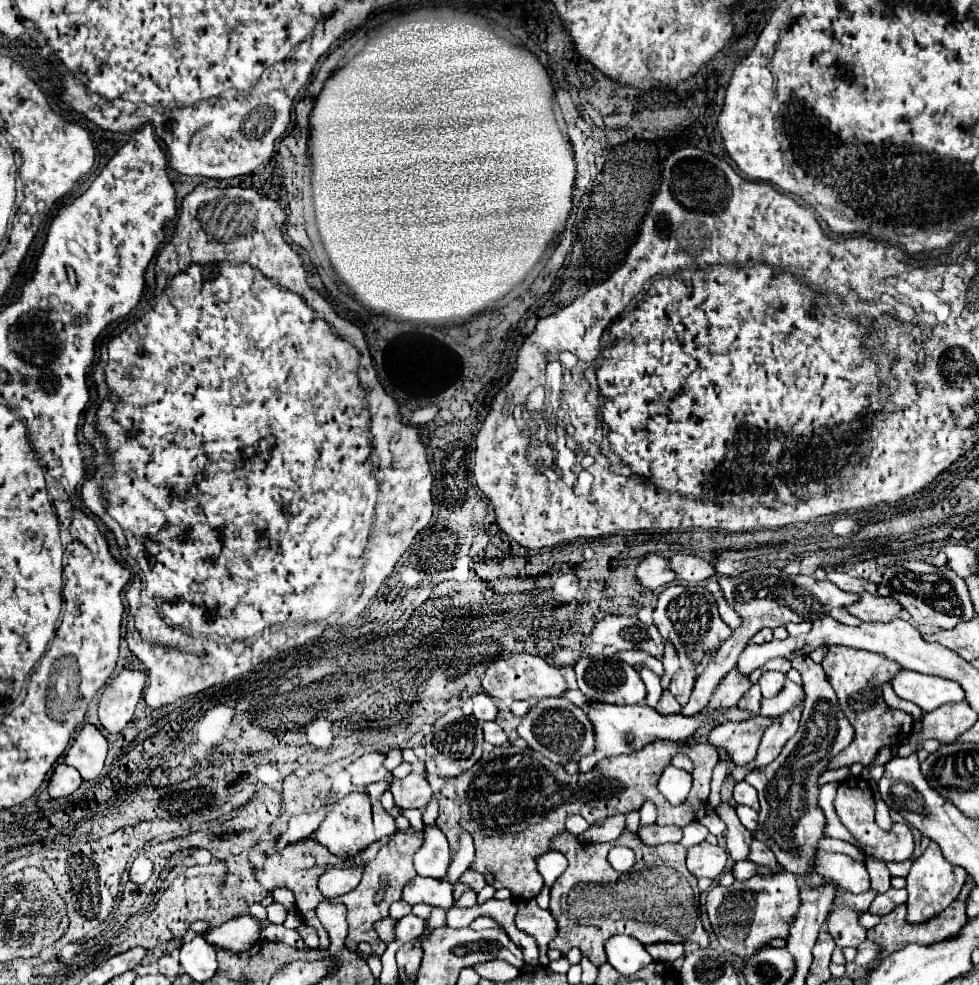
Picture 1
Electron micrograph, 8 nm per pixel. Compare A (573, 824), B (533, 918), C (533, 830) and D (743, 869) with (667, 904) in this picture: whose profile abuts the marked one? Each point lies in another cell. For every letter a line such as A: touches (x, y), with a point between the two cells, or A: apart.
A: touches (572, 833)
B: touches (555, 924)
C: touches (555, 836)
D: apart

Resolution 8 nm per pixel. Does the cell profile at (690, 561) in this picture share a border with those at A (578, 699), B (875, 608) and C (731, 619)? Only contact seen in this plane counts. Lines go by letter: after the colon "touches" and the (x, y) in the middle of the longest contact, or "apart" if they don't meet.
A: apart
B: apart
C: apart

